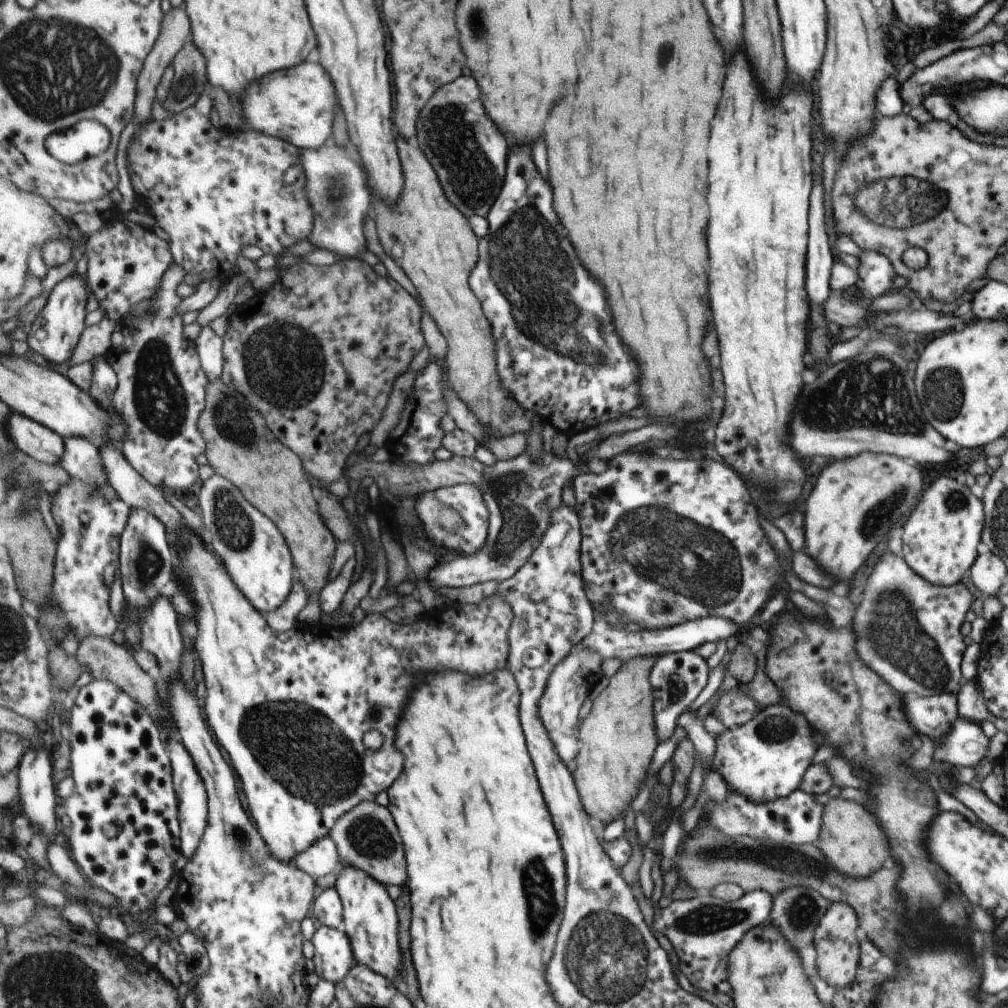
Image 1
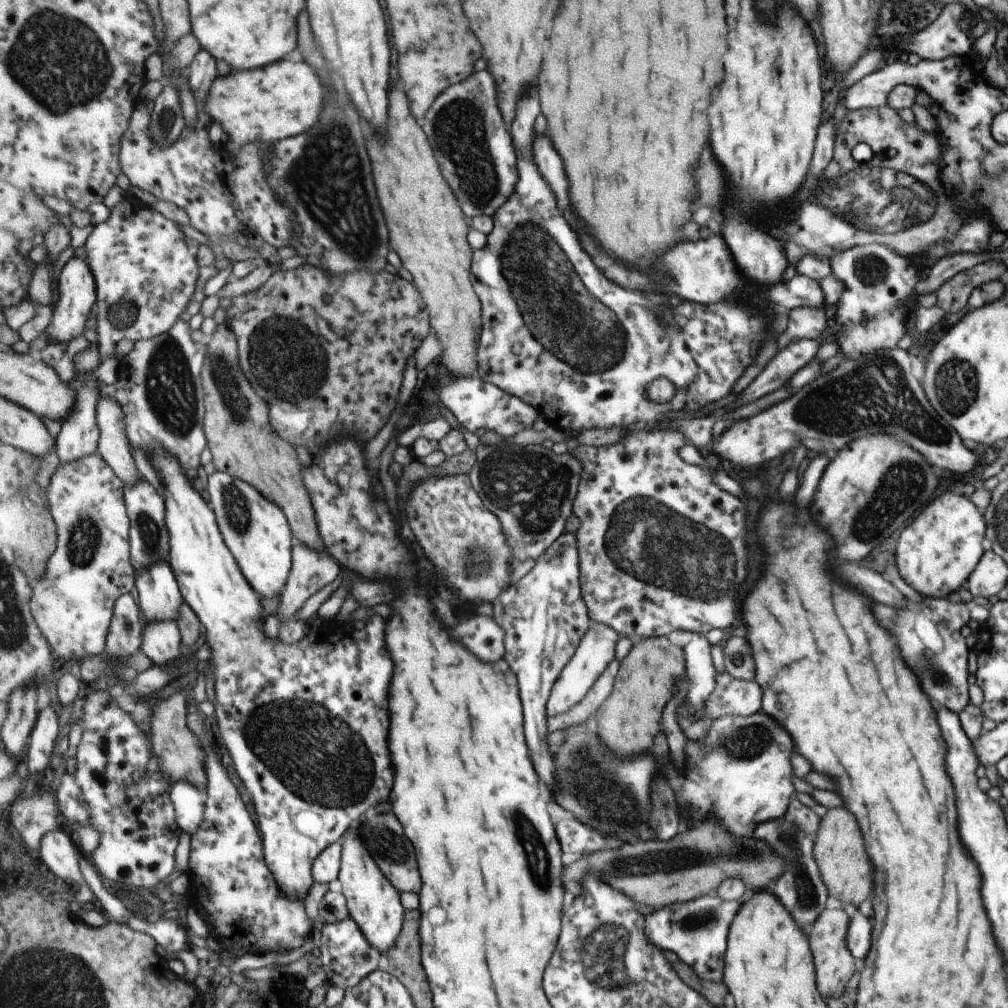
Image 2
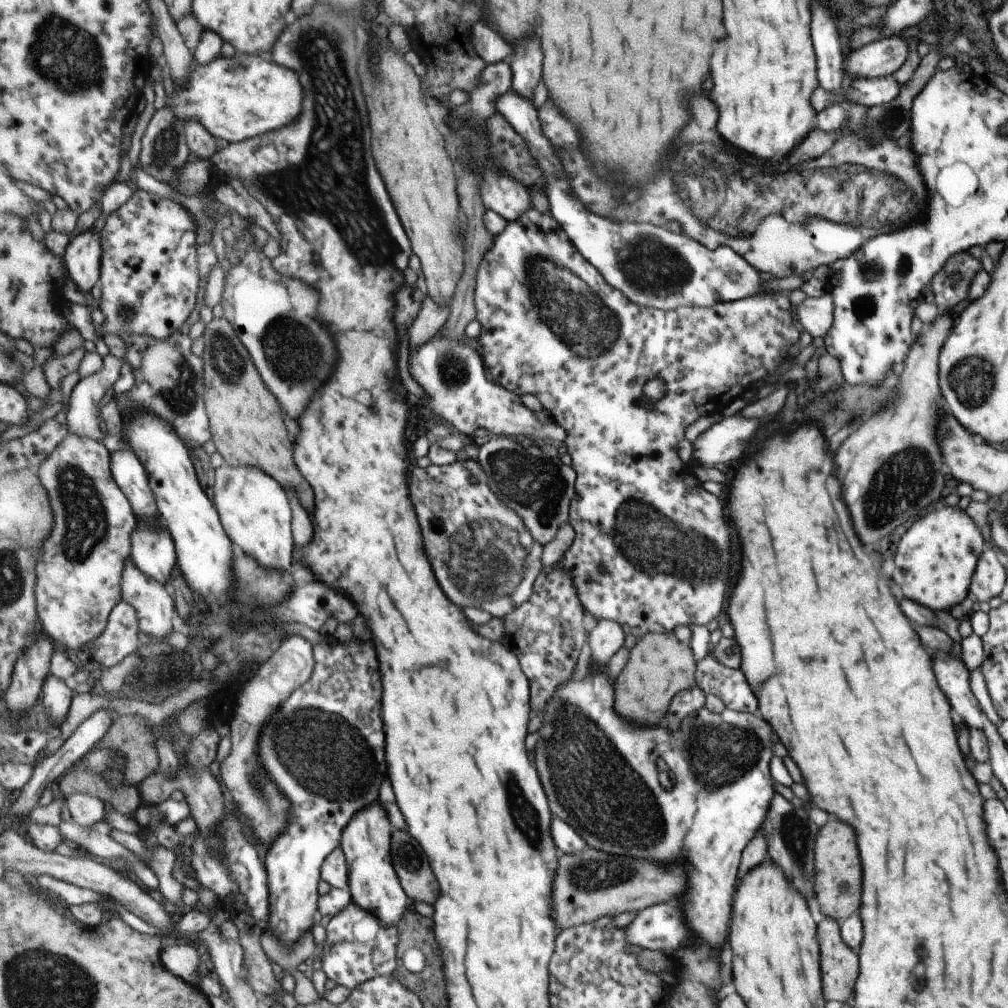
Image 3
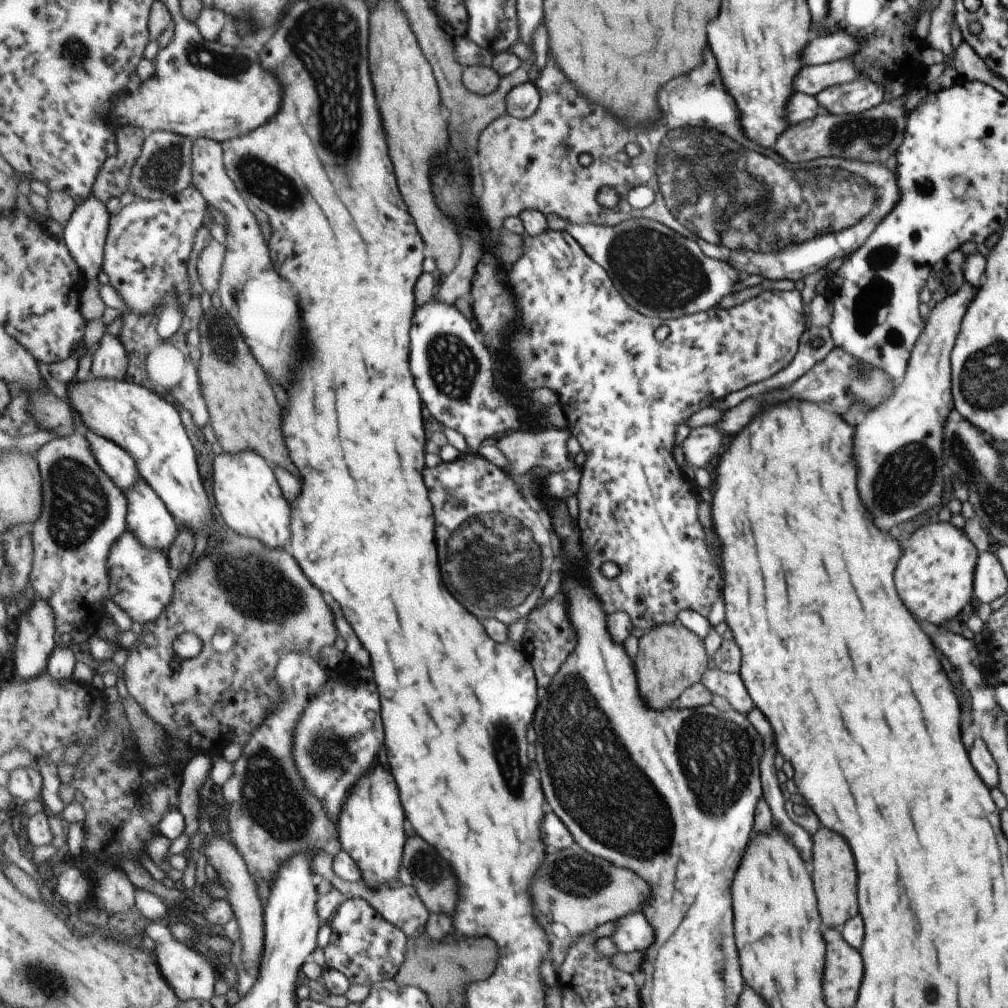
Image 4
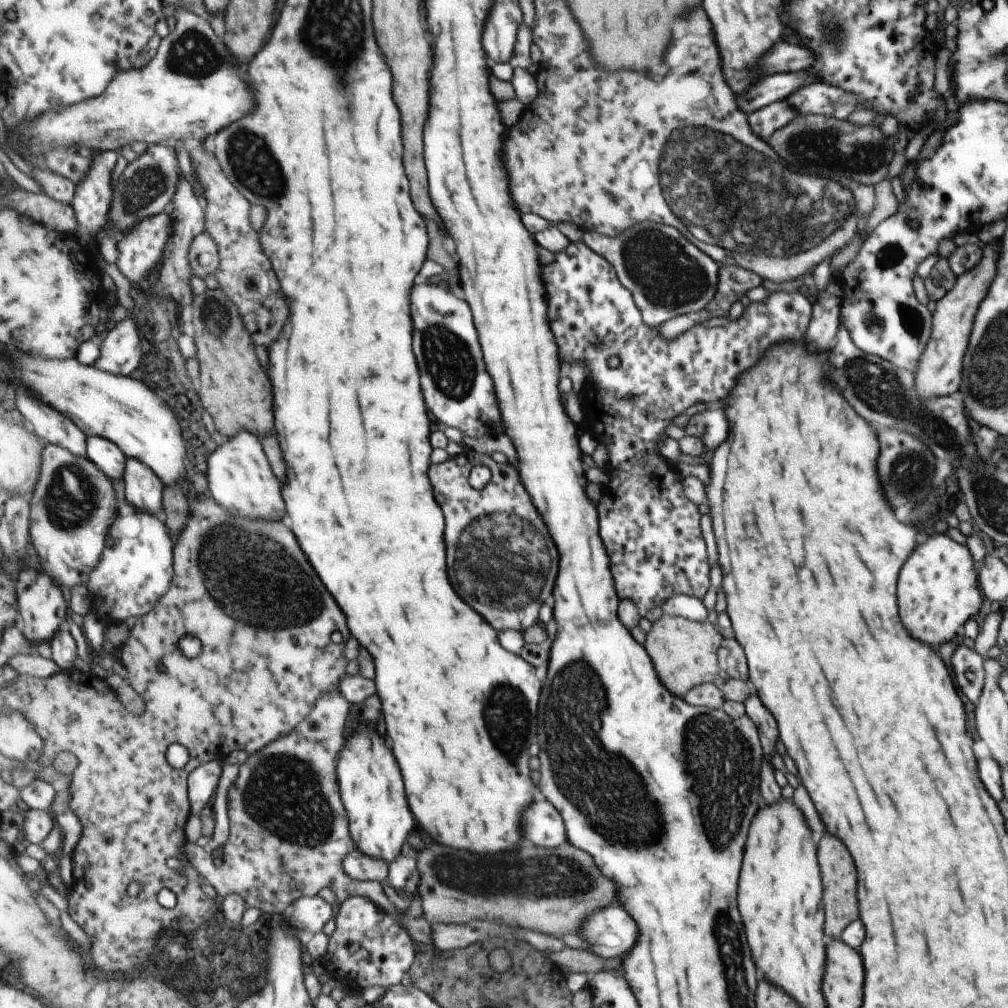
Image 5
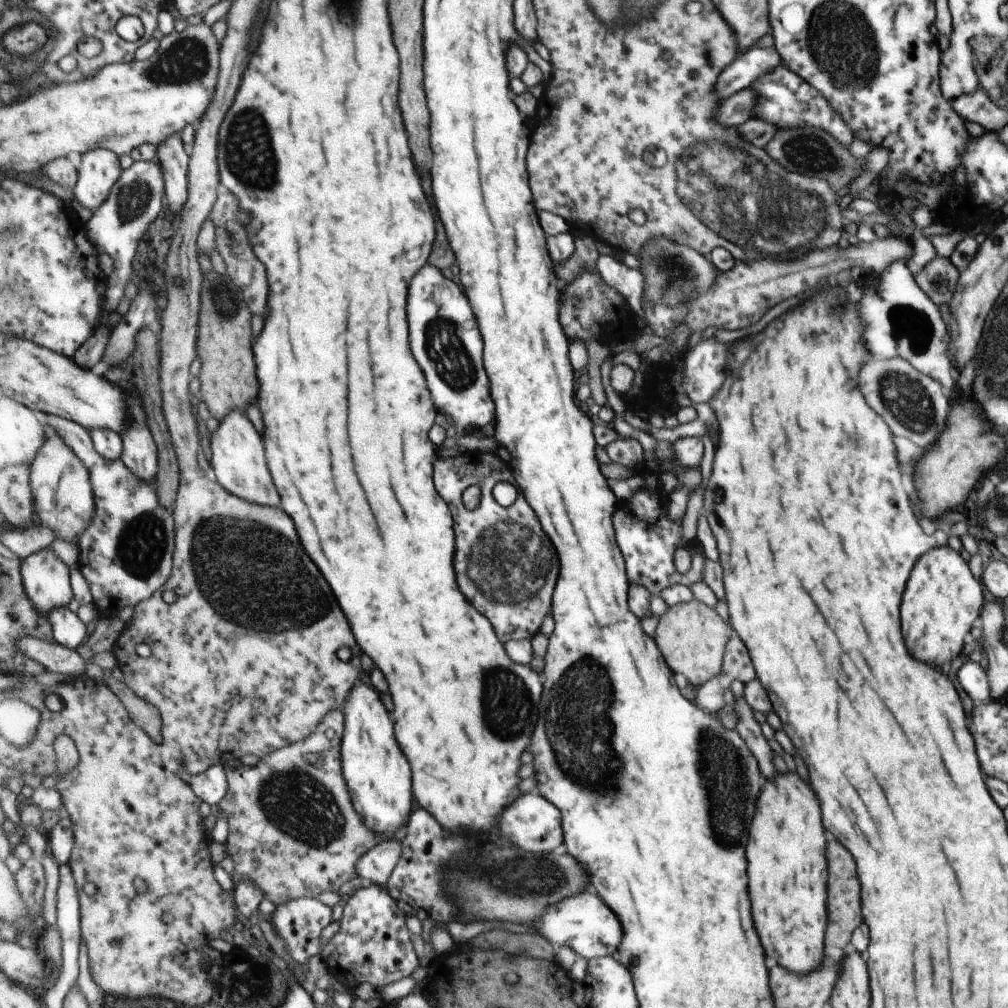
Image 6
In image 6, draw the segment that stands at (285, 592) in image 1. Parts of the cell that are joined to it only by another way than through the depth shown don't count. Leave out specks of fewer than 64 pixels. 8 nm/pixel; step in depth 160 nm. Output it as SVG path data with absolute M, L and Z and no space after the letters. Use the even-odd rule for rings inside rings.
M235 410L227 414L227 420L220 422L216 431L212 434L211 466L216 475L217 482L227 490L259 506L273 506L281 508L281 496L277 492L277 486L273 482L273 476L269 472L265 444L253 422L247 418L243 410Z

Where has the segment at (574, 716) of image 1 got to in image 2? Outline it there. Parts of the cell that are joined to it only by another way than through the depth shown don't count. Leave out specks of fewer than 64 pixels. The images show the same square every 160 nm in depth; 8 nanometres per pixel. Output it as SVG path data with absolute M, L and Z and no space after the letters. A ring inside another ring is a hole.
M593 623L588 633L583 636L582 642L579 643L578 651L574 654L574 658L563 669L562 676L555 683L554 691L550 694L551 698L545 704L547 717L566 713L567 710L577 706L587 696L587 692L593 688L593 684L599 680L599 676L615 660L615 646L617 646L619 639L621 639L620 634L614 628L611 628L611 625Z

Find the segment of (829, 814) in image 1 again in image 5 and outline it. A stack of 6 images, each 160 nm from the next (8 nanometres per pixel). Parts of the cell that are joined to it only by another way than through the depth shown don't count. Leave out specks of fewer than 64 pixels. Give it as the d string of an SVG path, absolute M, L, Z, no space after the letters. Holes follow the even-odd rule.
M823 836L819 840L819 864L823 864L823 884L827 884L827 896L823 896L823 904L827 904L827 936L839 938L843 928L857 918L857 898L855 898L855 866L847 848L833 836Z

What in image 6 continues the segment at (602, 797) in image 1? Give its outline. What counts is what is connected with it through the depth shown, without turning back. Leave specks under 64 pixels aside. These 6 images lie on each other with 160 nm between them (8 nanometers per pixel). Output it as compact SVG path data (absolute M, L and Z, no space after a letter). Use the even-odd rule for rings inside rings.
M695 597L670 607L659 615L654 631L655 644L675 674L683 674L689 684L700 686L719 674L725 662L725 646L733 635L731 624L724 622L714 608Z

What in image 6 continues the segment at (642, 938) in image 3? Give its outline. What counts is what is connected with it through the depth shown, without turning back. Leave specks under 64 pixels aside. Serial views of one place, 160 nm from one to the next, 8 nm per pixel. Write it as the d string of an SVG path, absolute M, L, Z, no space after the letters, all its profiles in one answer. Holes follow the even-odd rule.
M593 892L577 893L547 907L532 926L535 932L550 940L557 948L568 946L588 961L611 955L617 956L619 944L623 938L623 926L619 918Z

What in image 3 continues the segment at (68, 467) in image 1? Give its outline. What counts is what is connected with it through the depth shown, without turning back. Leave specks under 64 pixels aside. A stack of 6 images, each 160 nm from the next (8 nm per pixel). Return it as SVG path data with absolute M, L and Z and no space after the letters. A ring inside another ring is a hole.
M108 353L103 357L102 369L80 379L69 400L68 427L71 433L91 437L101 442L105 435L103 421L99 419L101 400L113 390L121 378L123 361Z

